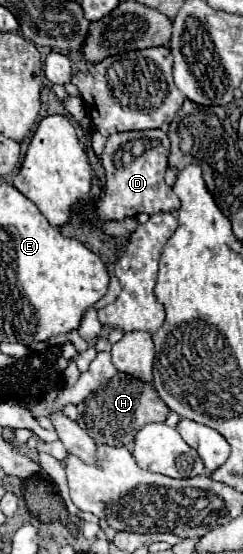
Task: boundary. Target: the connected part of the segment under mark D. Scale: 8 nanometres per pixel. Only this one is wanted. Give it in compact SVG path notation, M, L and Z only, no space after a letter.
M146 129L146 131L128 131L110 135L100 155L102 167L106 171L106 189L102 203L98 203L98 215L108 219L122 221L124 217L134 217L138 213L160 213L170 211L176 213L180 209L180 199L166 185L164 173L168 169L168 153L170 153L170 139L160 129Z

